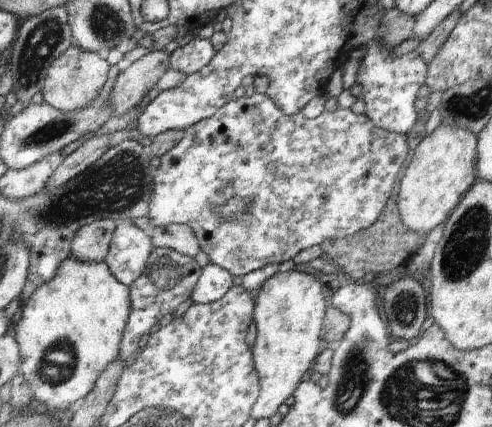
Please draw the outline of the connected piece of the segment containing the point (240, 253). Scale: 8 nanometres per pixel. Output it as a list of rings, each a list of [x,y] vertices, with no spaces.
[[[255,93],[252,96],[241,96],[229,101],[212,117],[199,121],[196,125],[185,130],[185,136],[168,152],[161,157],[158,172],[155,175],[151,210],[149,211],[150,225],[153,229],[170,224],[186,224],[190,226],[202,240],[203,252],[209,256],[212,263],[230,270],[234,275],[244,277],[253,271],[262,269],[270,264],[280,264],[288,259],[294,259],[304,249],[314,245],[321,245],[328,240],[348,238],[358,232],[371,228],[384,213],[388,199],[394,191],[398,175],[402,171],[402,163],[408,161],[408,143],[406,136],[390,132],[377,126],[366,114],[354,113],[354,110],[336,109],[333,112],[325,111],[314,119],[304,117],[302,112],[290,115],[281,108],[266,93]]]

